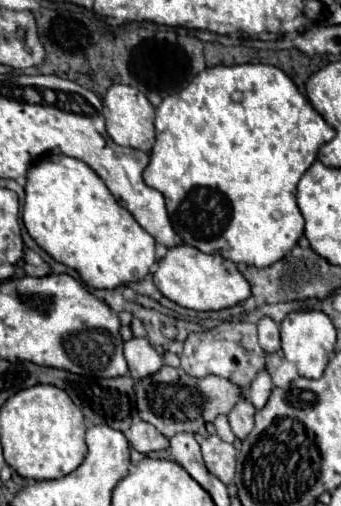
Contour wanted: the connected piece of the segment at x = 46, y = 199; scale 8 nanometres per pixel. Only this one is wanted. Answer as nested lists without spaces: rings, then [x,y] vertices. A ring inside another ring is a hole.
[[[45,156],[27,174],[23,224],[31,238],[53,260],[79,272],[81,280],[95,290],[113,290],[143,280],[155,264],[155,240],[137,224],[137,220],[117,204],[103,180],[81,160],[69,156]]]

